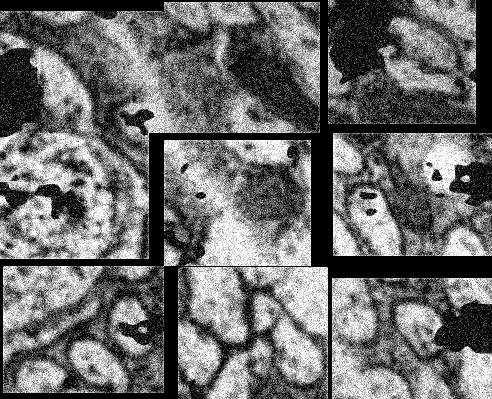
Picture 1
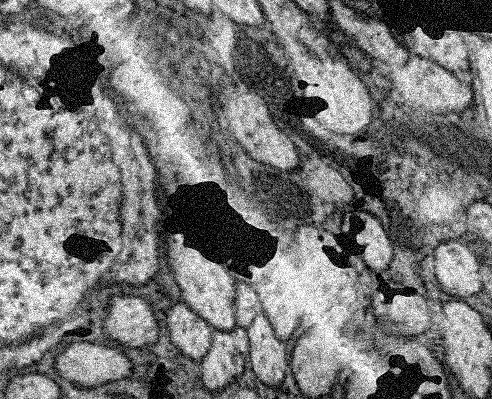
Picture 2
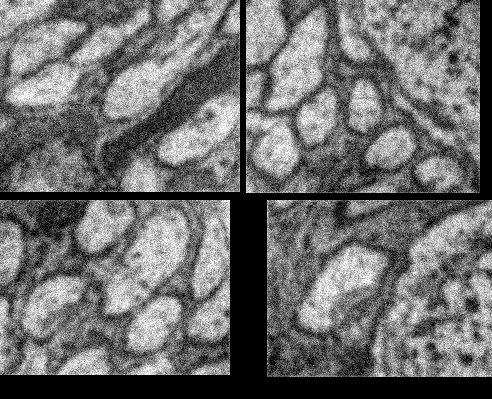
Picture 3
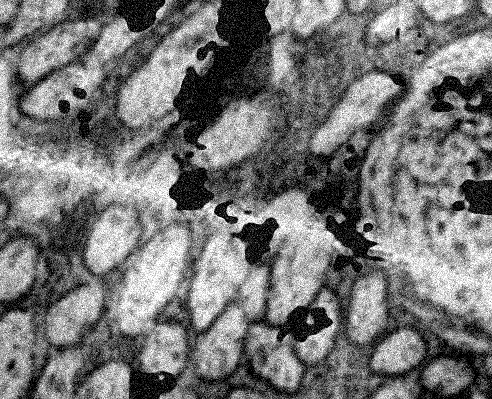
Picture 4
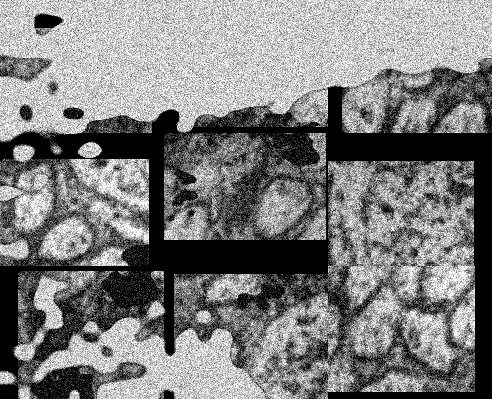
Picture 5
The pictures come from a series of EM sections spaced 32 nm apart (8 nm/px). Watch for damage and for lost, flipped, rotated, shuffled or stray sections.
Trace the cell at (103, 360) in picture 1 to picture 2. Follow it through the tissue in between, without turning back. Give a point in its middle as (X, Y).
(84, 362)

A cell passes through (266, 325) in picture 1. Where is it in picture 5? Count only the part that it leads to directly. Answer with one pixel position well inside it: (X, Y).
(406, 281)

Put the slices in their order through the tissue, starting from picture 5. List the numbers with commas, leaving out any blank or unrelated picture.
5, 4, 2, 3, 1

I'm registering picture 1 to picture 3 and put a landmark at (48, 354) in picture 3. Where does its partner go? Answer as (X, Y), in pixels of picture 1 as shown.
(415, 366)

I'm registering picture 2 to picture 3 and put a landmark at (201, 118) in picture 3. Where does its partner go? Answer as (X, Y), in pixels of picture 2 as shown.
(258, 119)

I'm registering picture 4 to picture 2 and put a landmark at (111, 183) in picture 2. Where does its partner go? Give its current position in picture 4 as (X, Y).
(397, 171)

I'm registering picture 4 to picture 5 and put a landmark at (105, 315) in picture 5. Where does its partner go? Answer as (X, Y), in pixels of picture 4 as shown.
(267, 186)

